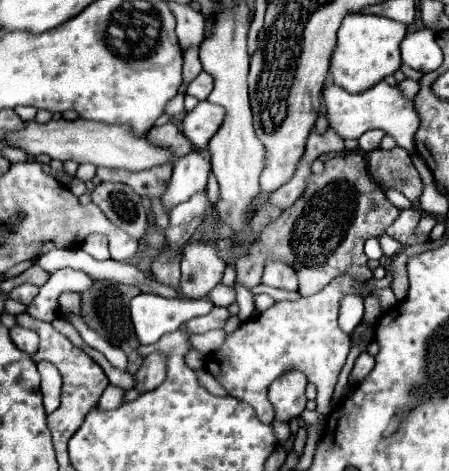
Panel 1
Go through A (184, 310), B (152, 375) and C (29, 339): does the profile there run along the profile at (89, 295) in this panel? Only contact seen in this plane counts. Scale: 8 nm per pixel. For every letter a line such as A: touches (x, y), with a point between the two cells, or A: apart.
A: touches (130, 318)
B: touches (139, 367)
C: apart

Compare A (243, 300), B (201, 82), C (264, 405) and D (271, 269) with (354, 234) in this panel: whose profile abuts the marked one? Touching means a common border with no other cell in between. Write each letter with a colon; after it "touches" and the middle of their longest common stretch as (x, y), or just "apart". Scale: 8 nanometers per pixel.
A: touches (242, 286)
B: apart
C: touches (331, 281)
D: touches (284, 263)

